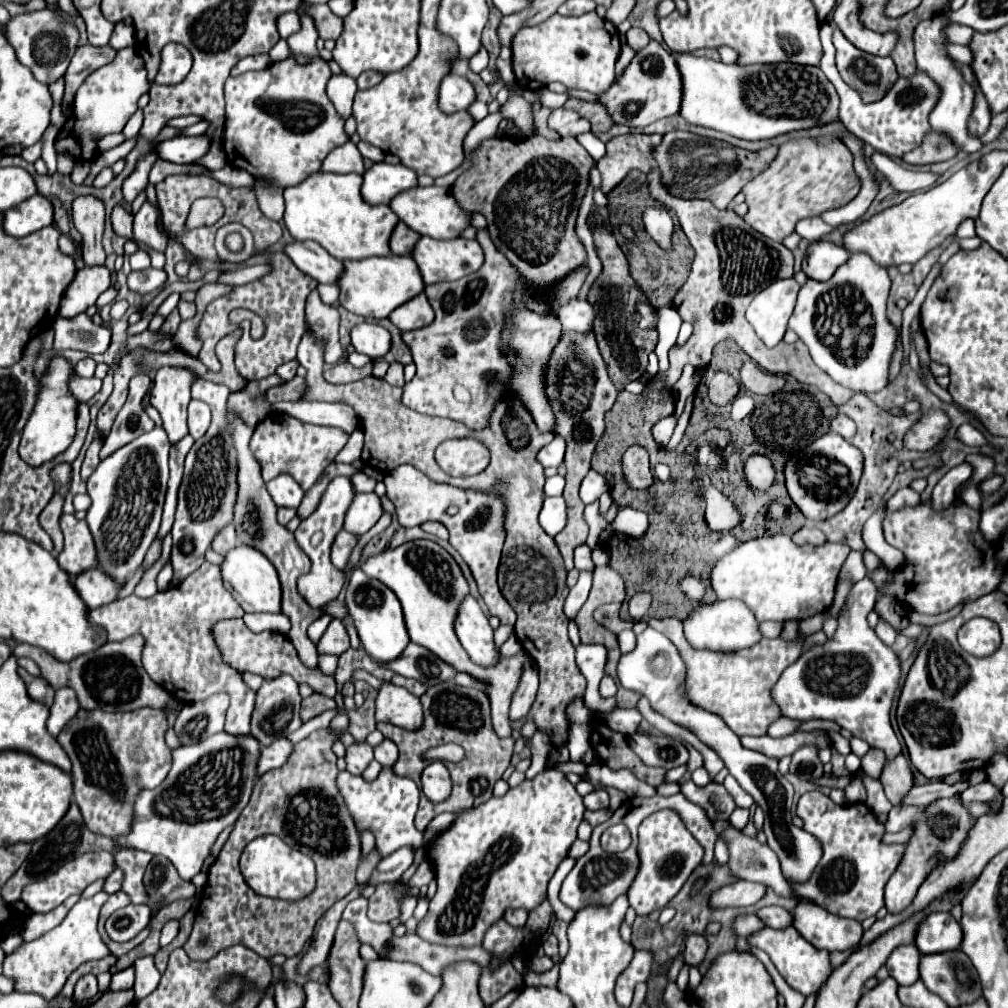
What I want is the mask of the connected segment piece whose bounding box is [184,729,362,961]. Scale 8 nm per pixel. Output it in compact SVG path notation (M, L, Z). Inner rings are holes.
M318 729L306 739L294 745L288 761L260 777L254 785L250 803L236 821L224 849L208 871L200 903L196 907L196 921L192 935L188 937L184 951L194 961L208 961L222 949L232 945L244 945L256 951L260 957L270 959L282 953L284 957L298 955L312 939L316 921L340 899L344 899L356 887L356 867L360 849L360 833L344 797L336 787L336 755L332 751L338 731ZM294 795L318 795L318 797L294 797ZM260 835L278 835L282 841L302 853L310 855L316 863L318 883L312 897L296 903L274 901L258 897L244 881L238 861L244 847Z

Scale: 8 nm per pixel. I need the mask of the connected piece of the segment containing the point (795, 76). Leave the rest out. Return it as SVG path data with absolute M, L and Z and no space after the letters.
M678 53L674 59L682 77L680 115L688 123L758 141L796 129L810 129L838 117L836 89L820 67L796 63L726 65L692 53Z

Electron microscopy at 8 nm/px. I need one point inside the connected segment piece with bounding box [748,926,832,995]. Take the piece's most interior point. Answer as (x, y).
(805, 968)

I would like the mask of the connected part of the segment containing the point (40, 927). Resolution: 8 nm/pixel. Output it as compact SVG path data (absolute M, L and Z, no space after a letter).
M68 897L58 909L54 909L54 911L50 911L50 913L44 913L44 915L32 915L30 919L26 919L24 925L22 925L22 931L20 931L22 939L24 939L24 941L38 939L38 937L44 935L46 931L50 931L50 929L54 929L56 925L60 925L62 919L68 915L68 911L74 907L74 903L76 903L76 899L74 899L74 897Z

